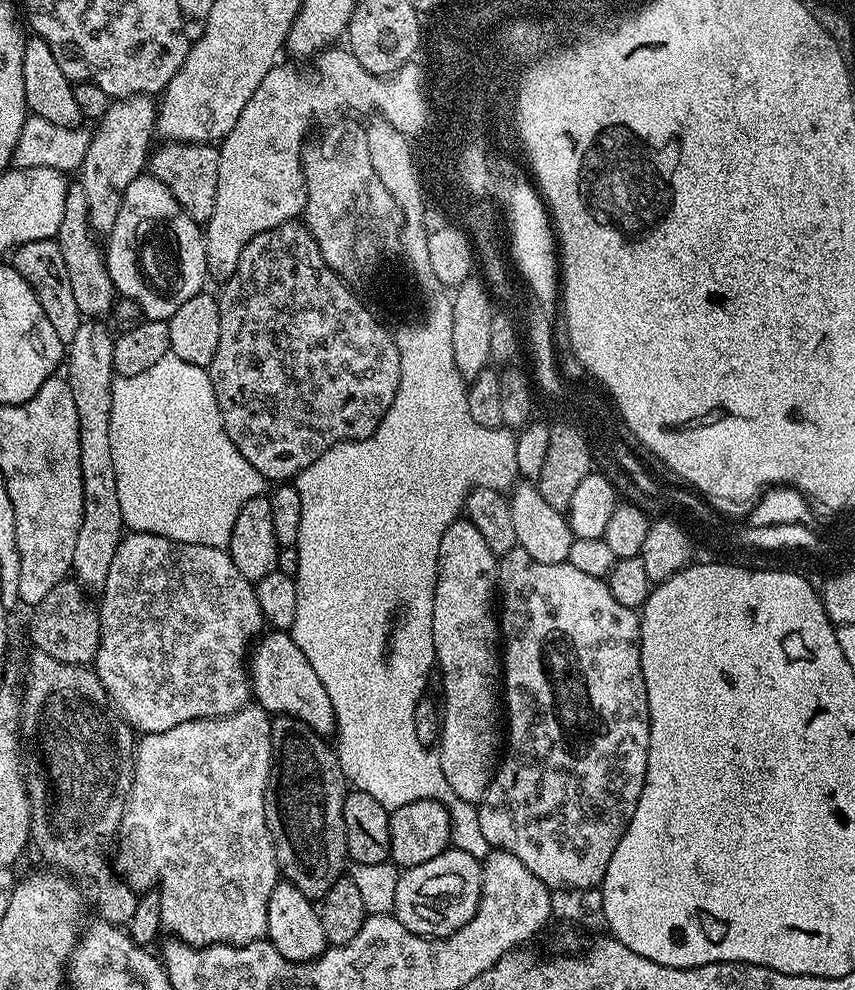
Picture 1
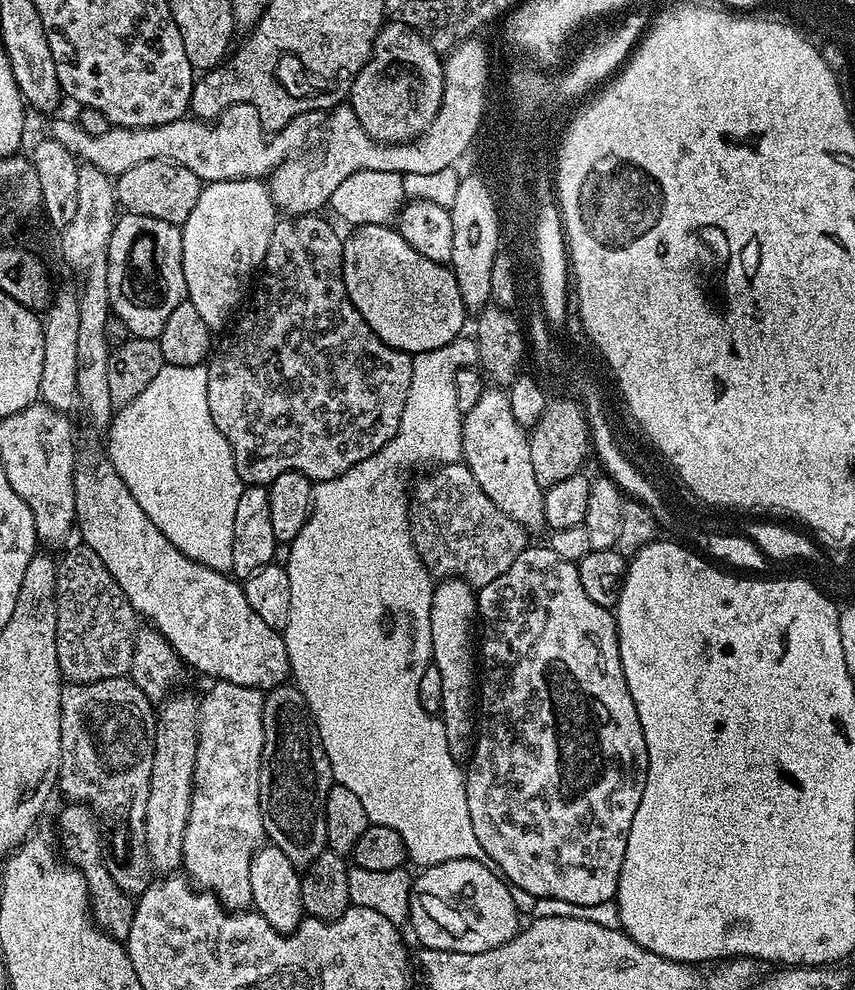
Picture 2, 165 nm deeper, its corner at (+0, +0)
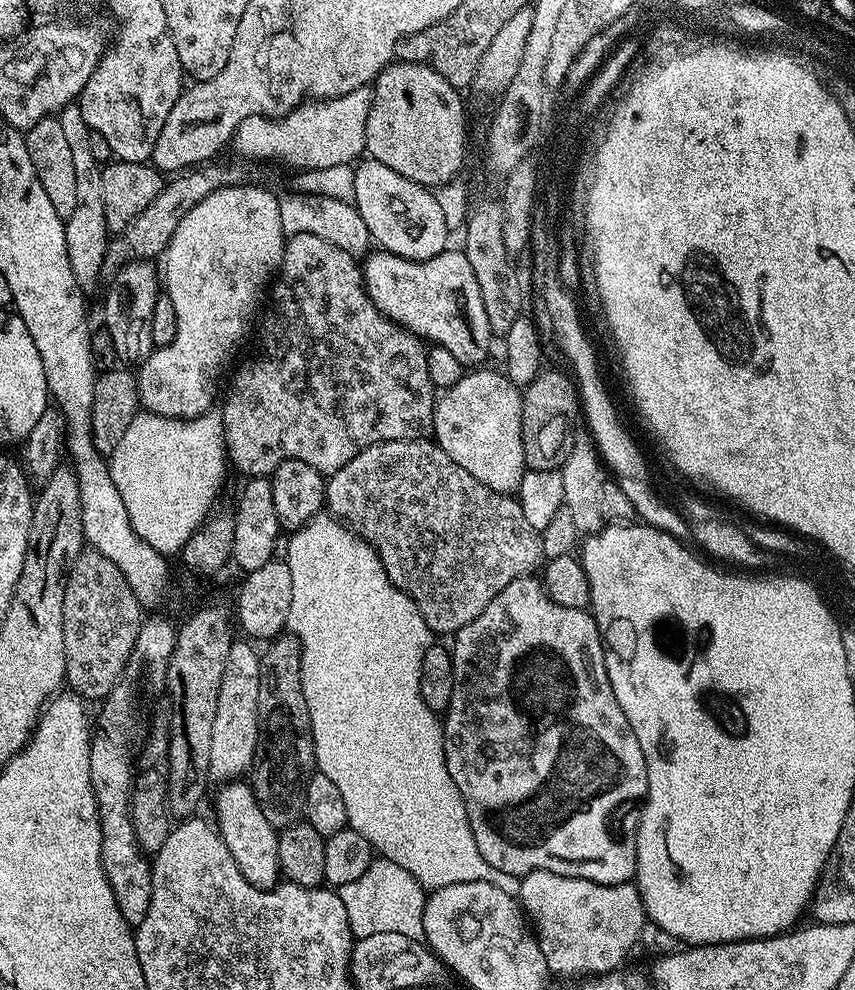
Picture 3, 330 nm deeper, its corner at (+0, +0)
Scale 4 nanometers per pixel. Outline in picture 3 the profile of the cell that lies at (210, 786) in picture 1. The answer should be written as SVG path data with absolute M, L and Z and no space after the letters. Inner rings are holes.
M234 642L230 646L230 655L226 657L226 671L220 679L218 690L218 710L214 714L214 738L210 738L210 770L209 777L213 781L232 782L251 769L256 759L256 743L258 742L258 682L260 681L261 653L251 648L251 643Z

